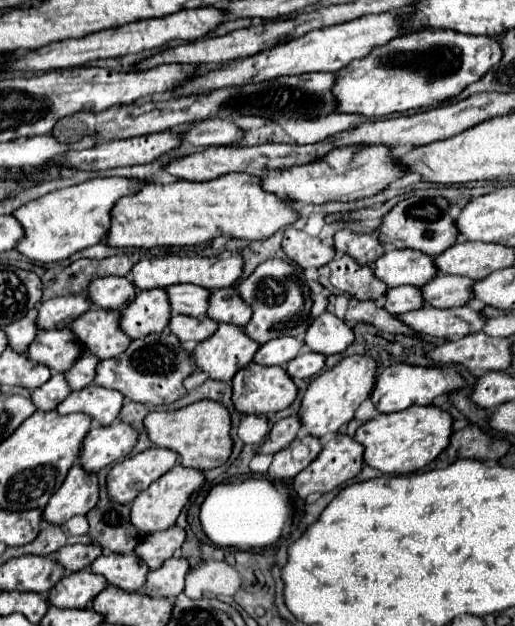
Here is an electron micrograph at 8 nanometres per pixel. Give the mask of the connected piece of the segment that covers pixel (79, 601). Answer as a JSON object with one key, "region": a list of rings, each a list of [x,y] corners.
{"region":[[[82,569],[78,573],[70,573],[68,577],[62,577],[48,593],[48,601],[54,607],[82,609],[88,607],[90,601],[94,601],[94,597],[104,587],[106,587],[106,579],[102,575]]]}

